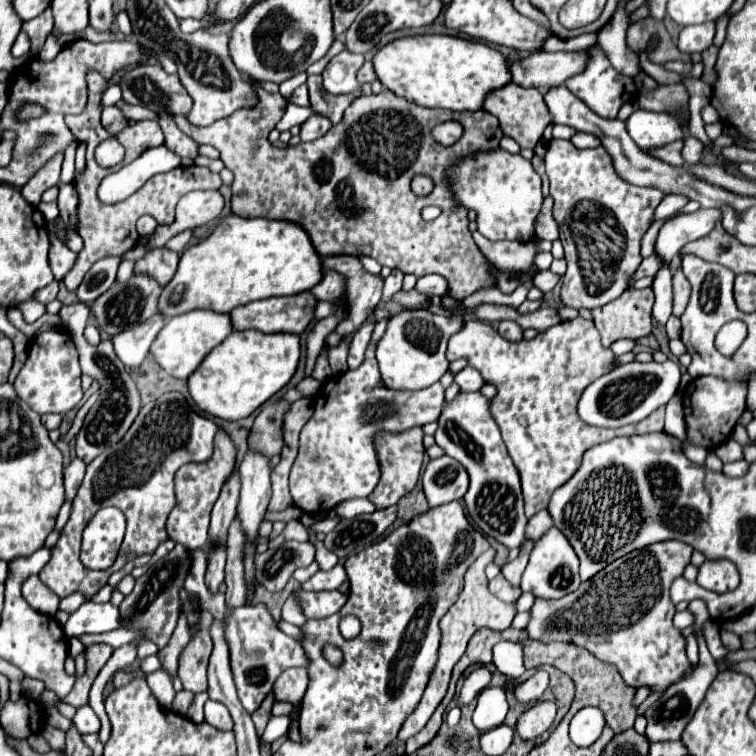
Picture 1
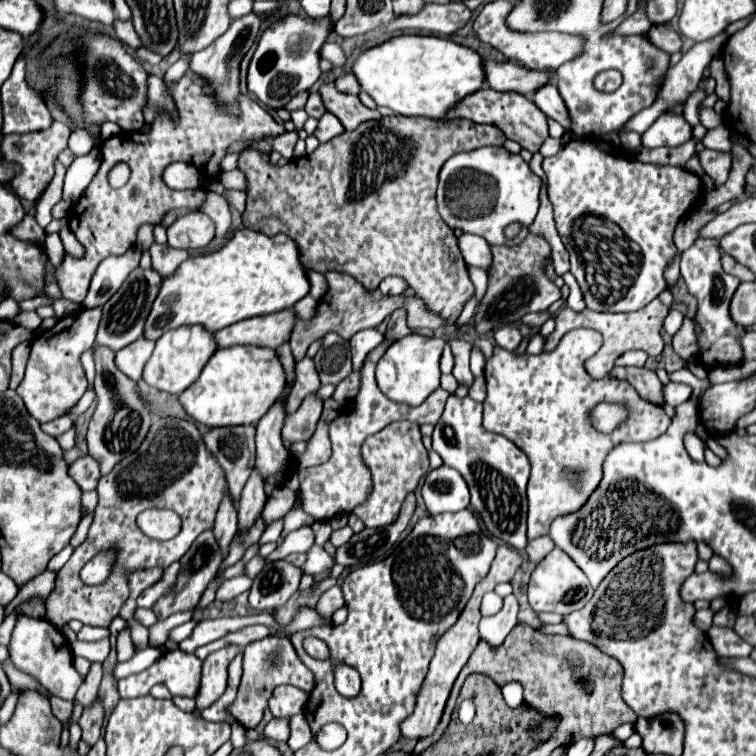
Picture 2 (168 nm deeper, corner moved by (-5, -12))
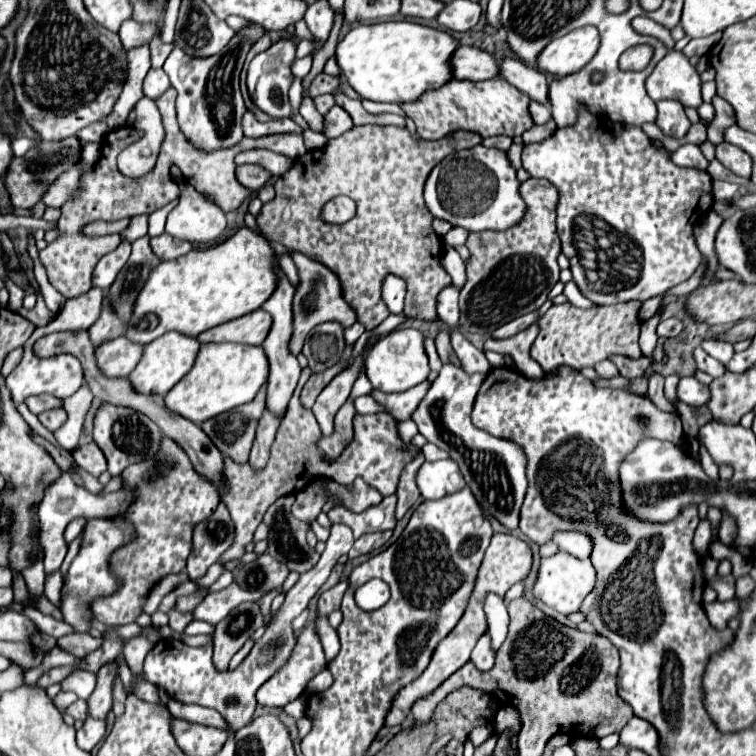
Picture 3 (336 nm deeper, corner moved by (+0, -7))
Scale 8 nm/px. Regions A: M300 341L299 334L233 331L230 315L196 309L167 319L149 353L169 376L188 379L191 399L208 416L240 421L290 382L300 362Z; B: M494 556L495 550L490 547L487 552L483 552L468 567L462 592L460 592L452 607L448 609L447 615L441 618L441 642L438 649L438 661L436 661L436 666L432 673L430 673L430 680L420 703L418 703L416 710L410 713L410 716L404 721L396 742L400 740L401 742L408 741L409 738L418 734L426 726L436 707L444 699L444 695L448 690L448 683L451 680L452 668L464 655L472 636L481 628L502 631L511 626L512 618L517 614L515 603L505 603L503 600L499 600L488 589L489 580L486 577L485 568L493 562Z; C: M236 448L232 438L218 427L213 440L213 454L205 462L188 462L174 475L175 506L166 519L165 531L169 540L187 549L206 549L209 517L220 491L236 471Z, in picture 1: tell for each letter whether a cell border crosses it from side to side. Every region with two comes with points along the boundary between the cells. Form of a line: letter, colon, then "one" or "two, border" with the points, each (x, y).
A: two, border (233, 331), (202, 360), (187, 378)
B: one
C: one

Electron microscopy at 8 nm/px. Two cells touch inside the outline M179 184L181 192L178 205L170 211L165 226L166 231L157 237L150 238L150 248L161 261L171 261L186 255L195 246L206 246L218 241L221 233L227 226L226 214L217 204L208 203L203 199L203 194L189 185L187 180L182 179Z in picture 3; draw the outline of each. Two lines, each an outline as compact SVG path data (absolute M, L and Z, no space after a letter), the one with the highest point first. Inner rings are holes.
M182 179L178 205L166 220L166 233L174 239L188 241L194 246L206 246L218 241L227 226L226 214L217 204L208 203L203 194Z
M166 232L152 239L150 238L149 243L152 251L161 261L177 259L180 256L186 255L195 247L188 241L174 239L171 235L167 235Z

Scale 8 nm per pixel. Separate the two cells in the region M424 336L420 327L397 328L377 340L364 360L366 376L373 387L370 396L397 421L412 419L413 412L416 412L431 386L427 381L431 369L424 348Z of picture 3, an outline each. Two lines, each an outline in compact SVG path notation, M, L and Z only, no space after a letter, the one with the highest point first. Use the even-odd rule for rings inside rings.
M419 328L396 329L382 336L364 360L366 376L373 390L386 394L402 394L423 381L427 381L431 372L429 359L424 348L425 335Z
M423 381L402 394L386 394L383 391L372 390L370 396L397 421L407 421L412 419L413 412L416 412L421 399L428 394L430 386L430 381Z

